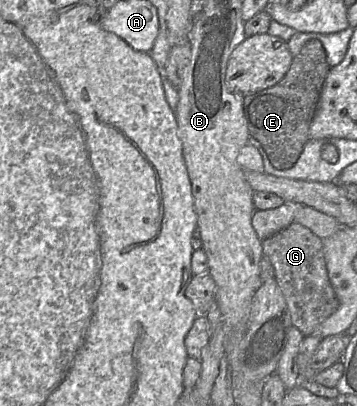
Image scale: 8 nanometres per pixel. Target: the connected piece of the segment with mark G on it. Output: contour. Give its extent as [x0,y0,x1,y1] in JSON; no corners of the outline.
[262,221,339,337]

